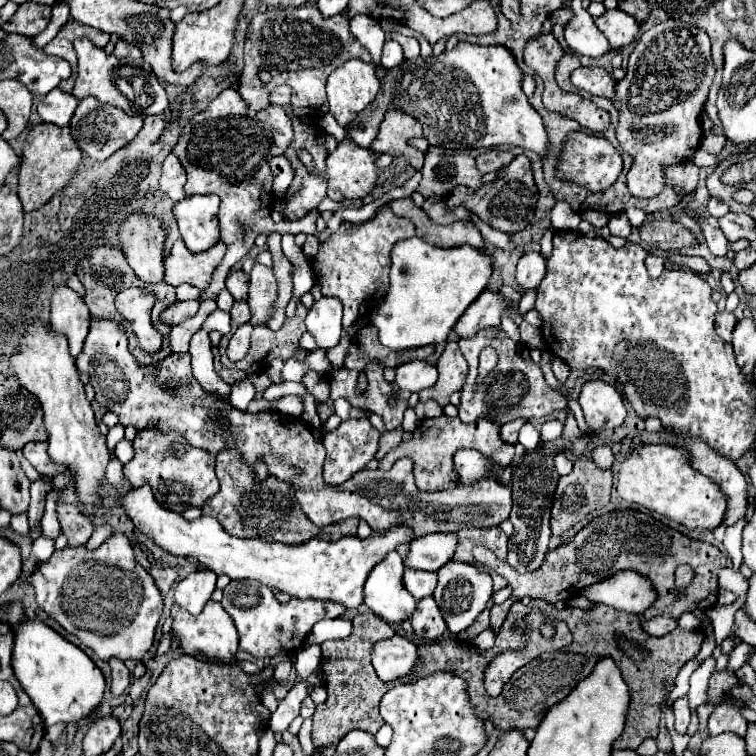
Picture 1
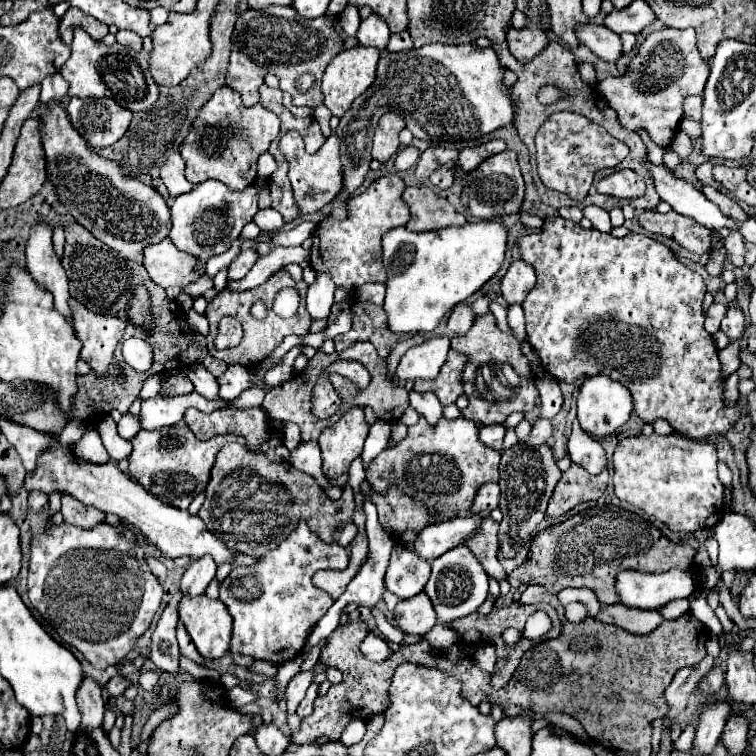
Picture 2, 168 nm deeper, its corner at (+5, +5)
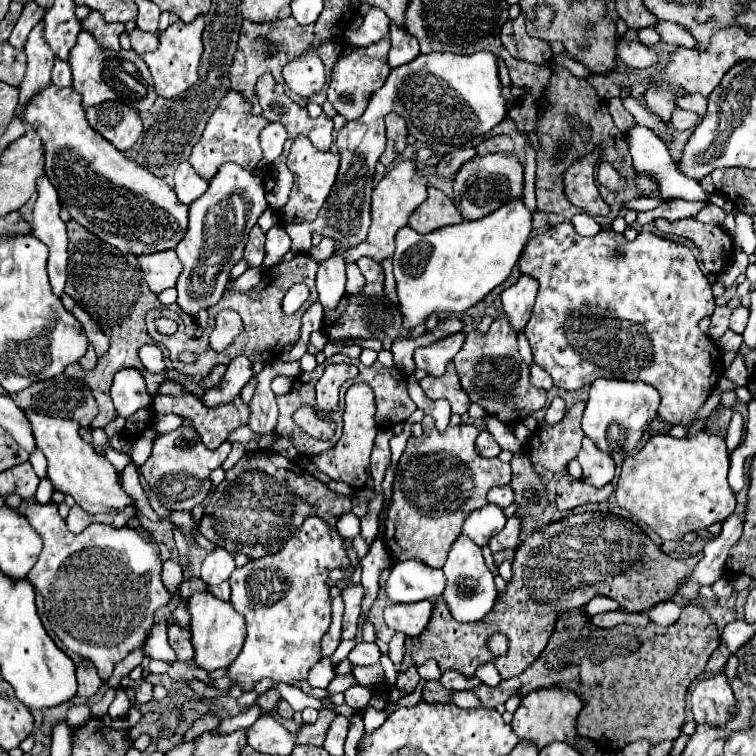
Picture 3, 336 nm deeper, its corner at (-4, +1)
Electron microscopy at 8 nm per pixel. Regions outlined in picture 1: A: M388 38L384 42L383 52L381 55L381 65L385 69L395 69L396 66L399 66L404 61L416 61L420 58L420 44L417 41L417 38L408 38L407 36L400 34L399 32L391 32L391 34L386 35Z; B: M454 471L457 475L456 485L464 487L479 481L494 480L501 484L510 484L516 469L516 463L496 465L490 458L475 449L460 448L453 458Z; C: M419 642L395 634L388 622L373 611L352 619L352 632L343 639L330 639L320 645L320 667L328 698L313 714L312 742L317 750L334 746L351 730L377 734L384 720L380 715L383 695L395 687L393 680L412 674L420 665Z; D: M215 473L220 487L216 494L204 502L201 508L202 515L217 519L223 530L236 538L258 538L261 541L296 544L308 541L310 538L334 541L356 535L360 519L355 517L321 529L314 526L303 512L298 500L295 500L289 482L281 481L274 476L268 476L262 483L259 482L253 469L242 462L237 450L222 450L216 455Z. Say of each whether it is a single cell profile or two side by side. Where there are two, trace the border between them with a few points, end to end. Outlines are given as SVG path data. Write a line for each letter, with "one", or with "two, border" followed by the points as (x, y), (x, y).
A: two, border (387, 38), (398, 43), (403, 50), (406, 60)
B: one
C: two, border (396, 634), (381, 639), (372, 648), (371, 653), (374, 672), (382, 680), (390, 681)
D: one

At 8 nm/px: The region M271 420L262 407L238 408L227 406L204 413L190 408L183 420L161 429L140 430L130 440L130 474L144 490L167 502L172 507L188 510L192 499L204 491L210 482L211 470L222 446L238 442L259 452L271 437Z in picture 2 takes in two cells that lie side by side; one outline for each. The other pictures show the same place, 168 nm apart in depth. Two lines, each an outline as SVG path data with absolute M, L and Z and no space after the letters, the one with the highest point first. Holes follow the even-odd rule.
M227 406L204 413L190 408L185 411L186 422L196 439L207 440L216 435L235 434L244 437L248 449L259 452L271 437L271 420L262 407L238 408Z
M183 420L162 430L142 429L129 440L131 455L128 461L133 479L144 486L148 493L172 507L183 510L188 510L192 499L206 489L221 447L230 442L246 446L244 437L235 434L216 435L207 440L198 440Z

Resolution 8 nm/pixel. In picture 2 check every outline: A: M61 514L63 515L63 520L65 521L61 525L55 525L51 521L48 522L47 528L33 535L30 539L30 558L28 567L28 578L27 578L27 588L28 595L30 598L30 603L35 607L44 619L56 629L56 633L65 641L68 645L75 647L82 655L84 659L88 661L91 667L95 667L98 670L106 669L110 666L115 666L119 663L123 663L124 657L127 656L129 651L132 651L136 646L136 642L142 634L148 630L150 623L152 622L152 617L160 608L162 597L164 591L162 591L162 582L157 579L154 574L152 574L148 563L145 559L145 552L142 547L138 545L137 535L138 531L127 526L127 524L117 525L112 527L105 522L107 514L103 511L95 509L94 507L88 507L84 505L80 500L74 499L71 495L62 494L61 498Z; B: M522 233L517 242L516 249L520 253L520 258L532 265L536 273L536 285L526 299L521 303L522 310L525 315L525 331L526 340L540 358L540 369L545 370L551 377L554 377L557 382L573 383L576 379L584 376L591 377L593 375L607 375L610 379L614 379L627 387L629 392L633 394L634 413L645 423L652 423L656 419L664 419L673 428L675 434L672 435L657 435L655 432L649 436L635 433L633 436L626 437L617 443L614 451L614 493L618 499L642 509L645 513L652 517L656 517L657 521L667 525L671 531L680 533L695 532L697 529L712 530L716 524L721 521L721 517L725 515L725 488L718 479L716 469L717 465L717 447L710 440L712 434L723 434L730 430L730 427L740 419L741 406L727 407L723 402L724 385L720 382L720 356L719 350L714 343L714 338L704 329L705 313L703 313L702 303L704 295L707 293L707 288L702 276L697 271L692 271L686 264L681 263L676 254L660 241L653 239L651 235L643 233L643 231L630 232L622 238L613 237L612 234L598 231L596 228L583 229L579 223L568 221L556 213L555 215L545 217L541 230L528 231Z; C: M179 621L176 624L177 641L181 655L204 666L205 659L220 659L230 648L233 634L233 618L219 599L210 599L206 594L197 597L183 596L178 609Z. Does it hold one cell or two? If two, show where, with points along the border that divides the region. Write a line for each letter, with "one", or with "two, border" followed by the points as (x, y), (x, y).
A: two, border (65, 522), (84, 528), (90, 528), (102, 521), (104, 522)
B: two, border (675, 434), (678, 433), (696, 440), (709, 439)
C: two, border (180, 619), (195, 648), (205, 658)

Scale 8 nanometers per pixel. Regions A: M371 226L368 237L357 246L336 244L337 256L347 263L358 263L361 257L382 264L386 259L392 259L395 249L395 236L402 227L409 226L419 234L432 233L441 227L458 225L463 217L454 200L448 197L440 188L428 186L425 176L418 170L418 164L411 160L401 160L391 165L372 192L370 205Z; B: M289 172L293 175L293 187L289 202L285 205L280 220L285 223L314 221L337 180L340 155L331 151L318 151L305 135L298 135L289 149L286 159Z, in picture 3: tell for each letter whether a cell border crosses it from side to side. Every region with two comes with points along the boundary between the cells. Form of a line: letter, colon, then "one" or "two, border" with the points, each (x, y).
A: two, border (428, 186), (426, 188), (427, 195), (409, 215), (408, 225)
B: one

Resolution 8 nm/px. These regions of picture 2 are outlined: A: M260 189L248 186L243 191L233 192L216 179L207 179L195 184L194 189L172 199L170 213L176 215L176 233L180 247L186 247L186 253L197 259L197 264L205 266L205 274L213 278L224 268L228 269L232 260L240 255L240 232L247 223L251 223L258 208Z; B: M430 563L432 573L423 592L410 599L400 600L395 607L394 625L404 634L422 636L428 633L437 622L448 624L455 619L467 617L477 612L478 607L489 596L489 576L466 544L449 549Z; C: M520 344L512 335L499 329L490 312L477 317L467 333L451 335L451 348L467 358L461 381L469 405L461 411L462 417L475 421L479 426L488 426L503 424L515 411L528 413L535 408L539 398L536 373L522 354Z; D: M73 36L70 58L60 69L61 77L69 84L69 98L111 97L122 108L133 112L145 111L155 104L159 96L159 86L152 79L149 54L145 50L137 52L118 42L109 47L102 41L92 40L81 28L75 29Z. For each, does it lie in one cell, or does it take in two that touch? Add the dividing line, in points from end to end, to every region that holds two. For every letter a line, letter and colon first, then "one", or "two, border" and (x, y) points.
A: two, border (237, 238), (226, 250), (213, 254), (203, 264)
B: two, border (423, 592), (431, 602), (438, 621)
C: one
D: one

